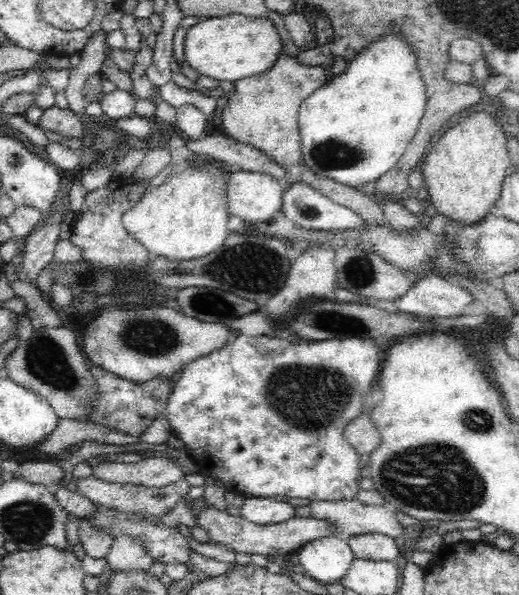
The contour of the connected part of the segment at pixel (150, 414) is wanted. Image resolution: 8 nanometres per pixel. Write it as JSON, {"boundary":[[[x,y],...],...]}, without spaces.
{"boundary":[[[91,365],[90,372],[96,378],[96,384],[100,386],[101,397],[95,402],[97,410],[90,415],[88,422],[104,424],[112,428],[118,428],[122,432],[128,432],[140,436],[156,413],[164,413],[168,397],[170,397],[172,383],[168,379],[152,379],[146,383],[132,383],[111,373],[110,370]]]}

